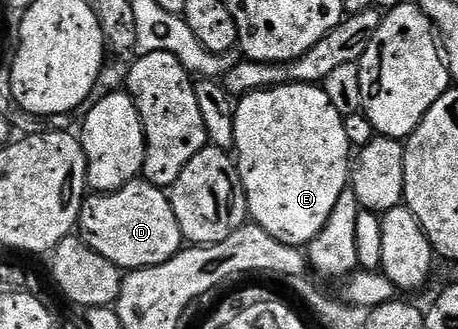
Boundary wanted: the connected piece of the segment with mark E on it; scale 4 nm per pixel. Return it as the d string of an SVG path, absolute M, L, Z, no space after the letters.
M287 83L277 87L264 88L261 91L251 91L248 95L241 96L234 113L235 143L239 177L243 183L244 192L247 195L248 214L251 220L260 228L264 229L272 237L284 244L304 247L316 239L318 233L329 220L331 210L342 192L347 190L350 181L350 170L352 164L352 148L347 140L344 116L338 113L338 109L330 103L330 97L326 96L323 86L311 83Z

